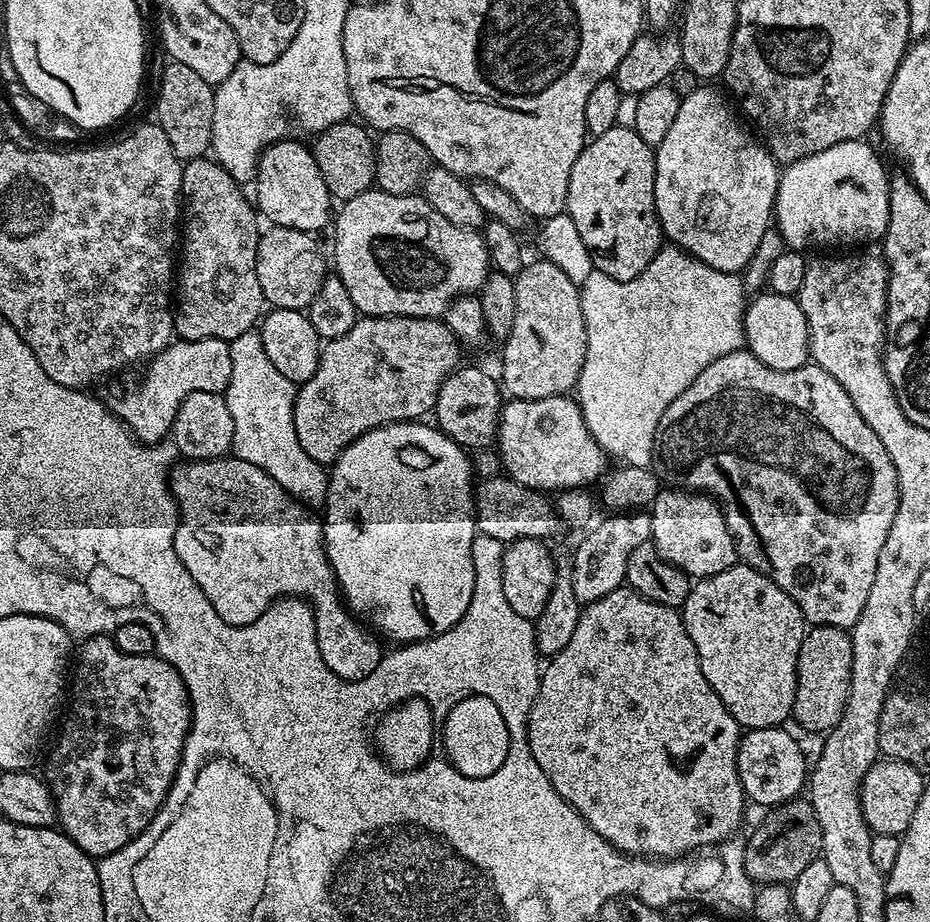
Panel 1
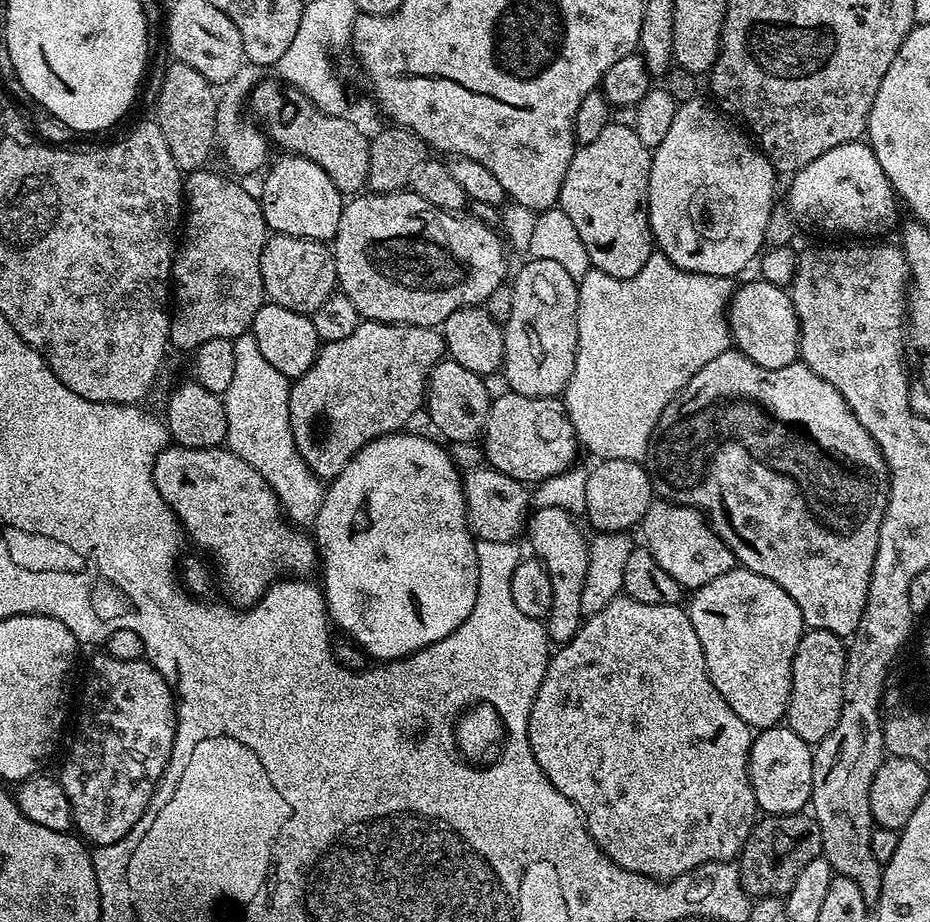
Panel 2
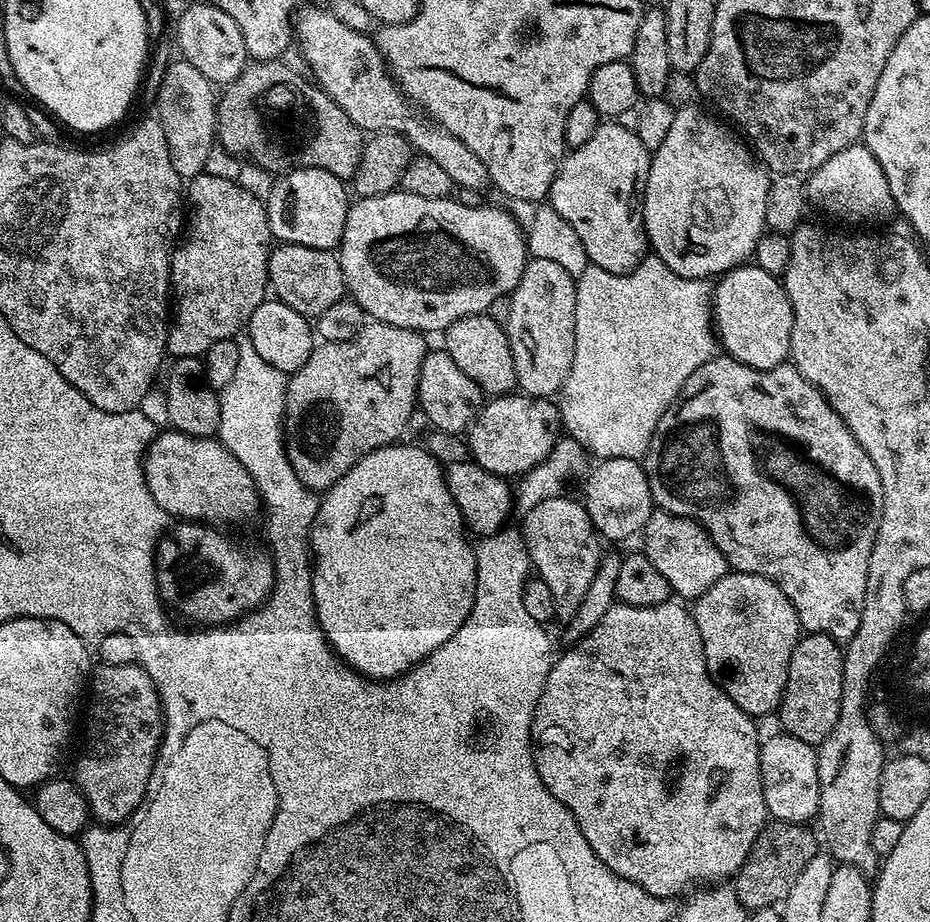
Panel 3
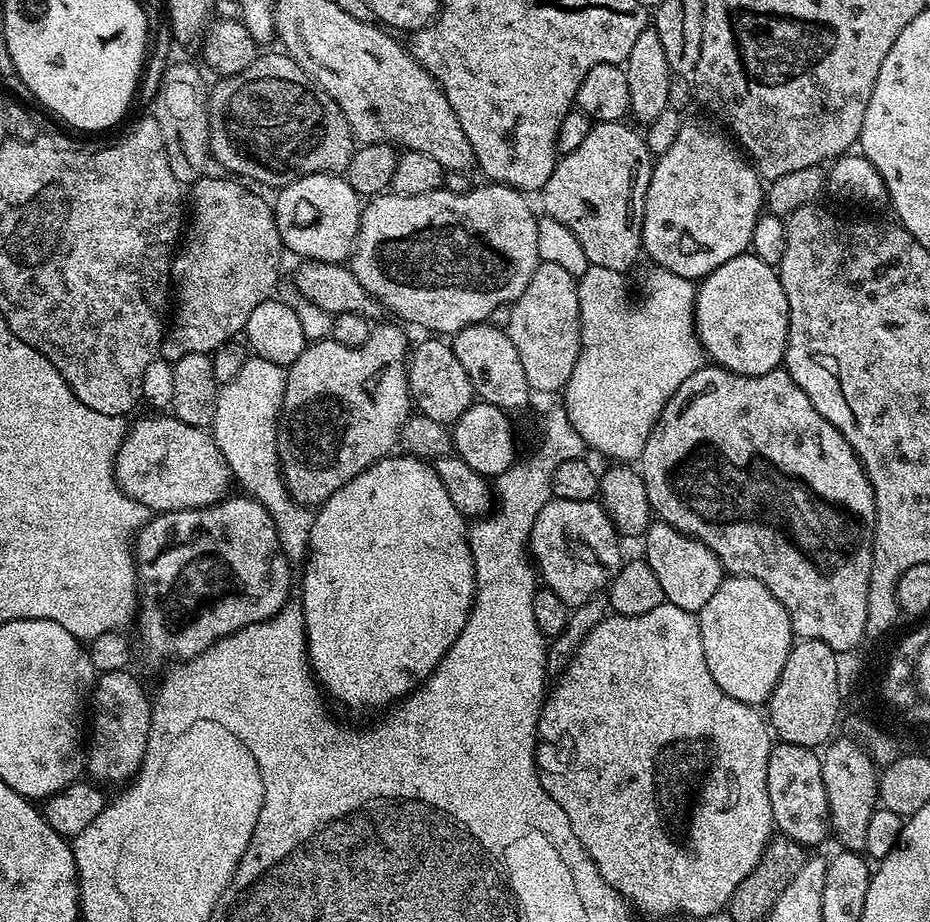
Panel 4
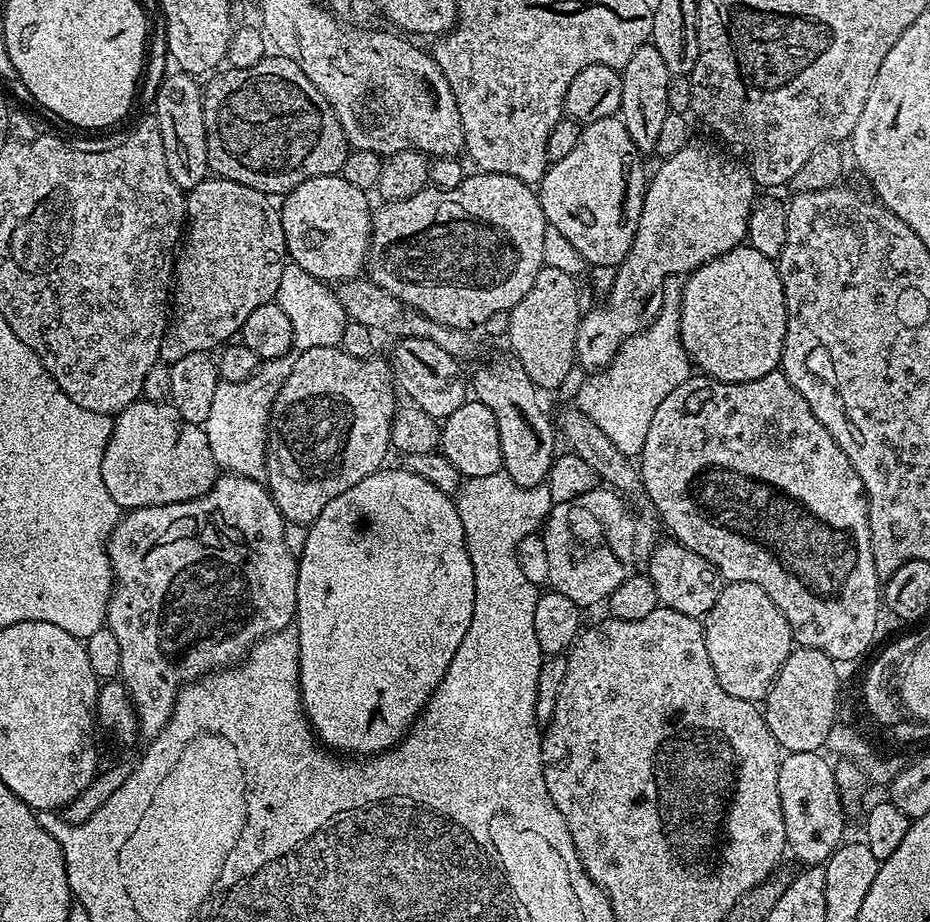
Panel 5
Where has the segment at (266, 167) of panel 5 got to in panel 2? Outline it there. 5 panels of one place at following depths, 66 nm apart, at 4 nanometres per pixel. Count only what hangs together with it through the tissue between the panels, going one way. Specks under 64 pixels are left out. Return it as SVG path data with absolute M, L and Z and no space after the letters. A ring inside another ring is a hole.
M279 78L264 80L253 87L247 101L250 116L265 137L284 154L301 156L326 170L330 182L342 194L356 194L368 183L370 172L370 136L347 115L325 116L314 102L301 98L297 88Z

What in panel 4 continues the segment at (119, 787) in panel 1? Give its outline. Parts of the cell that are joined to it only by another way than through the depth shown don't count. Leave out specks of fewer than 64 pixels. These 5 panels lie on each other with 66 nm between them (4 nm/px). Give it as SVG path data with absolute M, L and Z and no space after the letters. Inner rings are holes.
M131 671L105 672L95 681L90 693L90 712L104 724L96 732L96 745L86 760L86 768L97 776L101 785L120 784L131 781L144 761L148 735L152 729L153 701L144 688L131 676Z

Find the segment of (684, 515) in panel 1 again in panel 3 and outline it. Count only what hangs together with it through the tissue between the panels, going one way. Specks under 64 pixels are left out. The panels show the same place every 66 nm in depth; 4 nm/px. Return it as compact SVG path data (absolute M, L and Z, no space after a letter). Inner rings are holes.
M655 510L643 528L643 538L644 555L654 562L654 567L661 572L662 578L666 578L673 593L681 601L696 601L699 596L706 594L706 590L710 590L710 586L714 586L714 582L718 582L718 578L727 576L730 571L722 550L714 546L707 530L688 516L675 516Z

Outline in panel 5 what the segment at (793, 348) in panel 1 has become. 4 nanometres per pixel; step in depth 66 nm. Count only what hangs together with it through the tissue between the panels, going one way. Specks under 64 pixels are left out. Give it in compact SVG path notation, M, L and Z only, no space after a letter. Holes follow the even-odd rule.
M741 246L700 265L687 273L680 303L680 341L688 359L703 375L727 384L750 382L780 368L786 338L786 302L777 261L758 254L750 246Z

